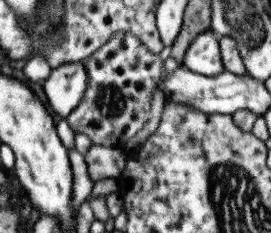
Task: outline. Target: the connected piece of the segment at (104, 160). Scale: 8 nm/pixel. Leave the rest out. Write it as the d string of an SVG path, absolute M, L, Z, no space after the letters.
M92 144L83 156L86 158L88 173L93 182L118 177L130 161L125 148L114 149L99 144Z

